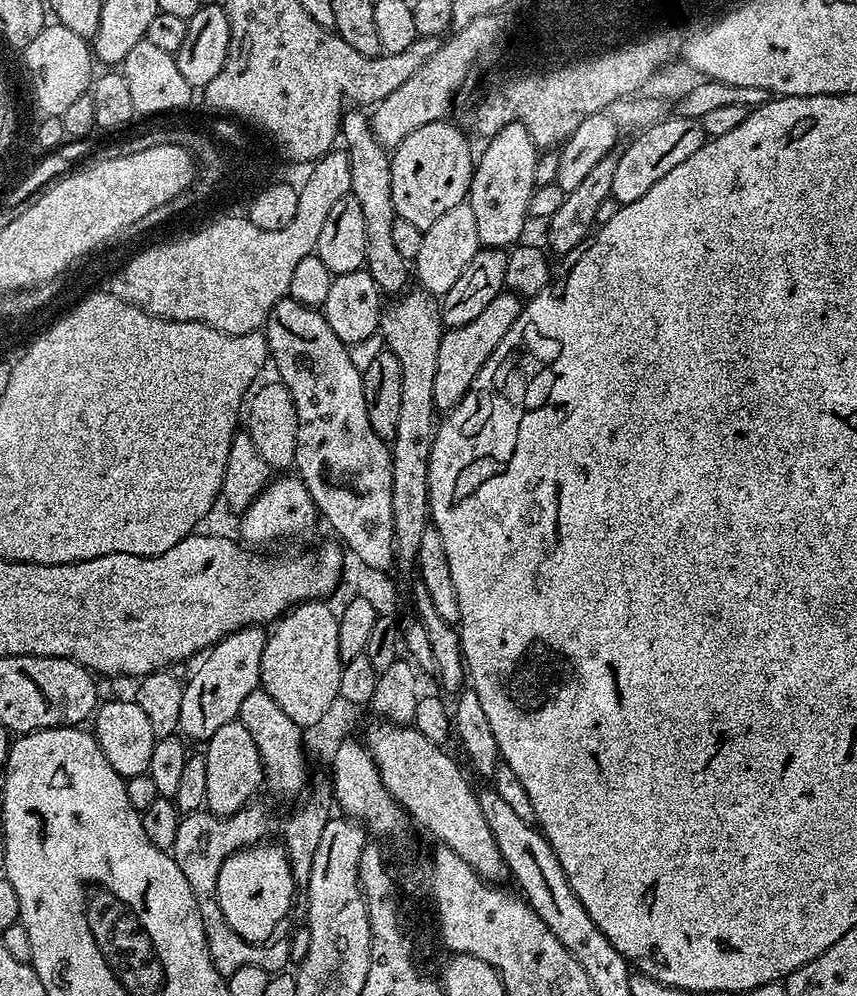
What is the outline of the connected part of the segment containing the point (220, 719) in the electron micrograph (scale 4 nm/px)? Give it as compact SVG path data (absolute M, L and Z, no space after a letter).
M245 626L230 633L208 649L196 673L184 684L182 714L179 735L185 741L207 742L218 729L233 723L239 717L246 694L260 687L260 663L262 650L268 641L265 629L260 626Z

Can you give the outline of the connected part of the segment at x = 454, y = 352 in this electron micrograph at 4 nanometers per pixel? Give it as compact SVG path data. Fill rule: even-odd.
M505 290L498 294L498 298L494 298L494 302L490 302L490 306L486 306L486 310L482 310L482 314L478 314L478 318L474 318L466 326L445 331L438 346L438 366L434 370L434 402L437 409L450 410L466 395L478 370L486 366L486 358L490 358L498 342L506 338L506 330L510 330L510 326L518 318L521 307L521 297Z

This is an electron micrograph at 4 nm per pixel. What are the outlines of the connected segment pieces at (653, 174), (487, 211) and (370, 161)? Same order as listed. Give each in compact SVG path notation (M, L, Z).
M679 114L673 116L673 120L663 118L639 134L633 135L628 149L615 157L611 199L615 200L617 205L638 202L638 198L642 198L642 194L646 194L646 190L650 190L650 186L658 182L658 178L674 170L678 162L686 162L686 158L690 158L690 154L694 154L694 150L704 144L706 137L700 129L699 120L688 120Z
M520 124L502 126L496 134L487 137L485 144L488 145L484 153L481 156L479 153L472 169L466 203L474 210L481 245L507 249L523 237L520 235L524 232L524 223L530 220L528 202L538 187L534 178L538 147L530 131Z
M348 110L345 111L342 121L342 144L348 153L350 162L350 186L352 187L351 195L358 198L358 206L362 206L362 222L366 222L366 258L364 259L367 272L372 276L377 284L379 291L386 294L400 294L409 287L408 276L410 280L410 264L398 254L394 246L392 231L394 222L398 218L394 210L394 202L390 194L390 166L392 165L389 153L383 144L376 138L375 132L372 131L372 125L367 115L363 116L363 111Z

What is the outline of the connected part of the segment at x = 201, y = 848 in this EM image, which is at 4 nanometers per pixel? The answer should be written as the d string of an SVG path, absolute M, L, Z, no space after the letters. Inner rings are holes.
M255 804L241 808L233 816L213 816L207 810L181 815L178 834L174 837L174 846L170 849L174 862L178 862L178 870L186 874L186 882L190 882L190 890L194 890L194 898L202 914L202 926L210 958L218 974L225 978L242 966L262 966L262 970L269 974L280 974L287 969L284 967L289 967L290 964L287 939L275 941L276 952L271 952L267 943L246 942L235 928L228 925L216 901L216 883L218 870L222 870L222 862L226 862L226 858L230 858L235 852L240 852L267 837L264 835L268 832L268 812L262 805Z

